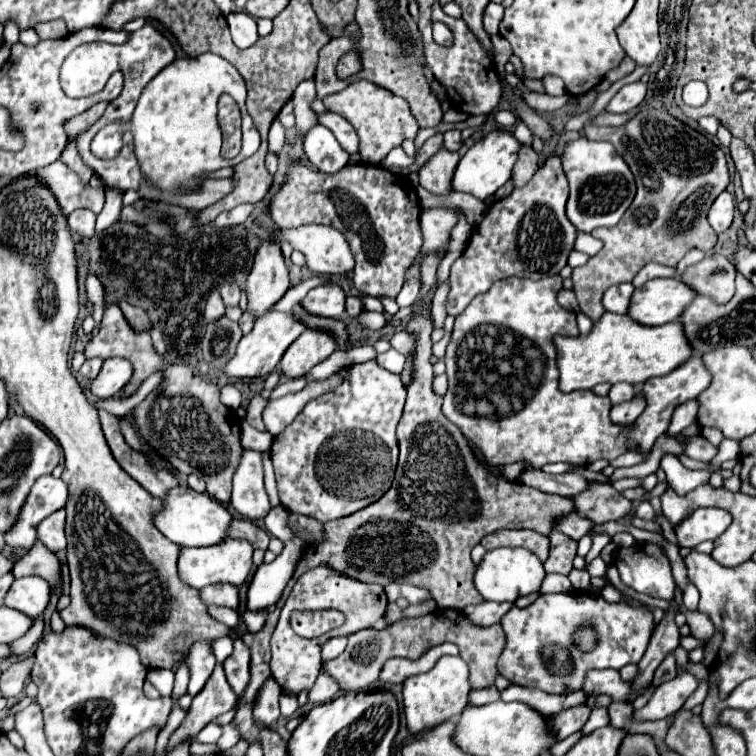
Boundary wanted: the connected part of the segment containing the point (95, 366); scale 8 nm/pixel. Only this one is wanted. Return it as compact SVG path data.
M92 358L92 360L86 360L86 362L82 364L80 374L82 374L84 378L88 378L88 380L94 380L94 378L98 376L100 368L102 368L102 360L100 360L100 358Z

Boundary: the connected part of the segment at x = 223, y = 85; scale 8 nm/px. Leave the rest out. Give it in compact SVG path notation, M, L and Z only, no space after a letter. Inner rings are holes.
M200 54L198 58L178 58L170 66L166 66L142 90L142 96L136 104L136 110L134 110L132 118L128 120L128 132L134 136L134 150L136 150L136 158L140 162L142 178L152 188L158 188L164 192L190 192L190 190L196 192L206 182L204 174L216 172L216 170L226 168L226 166L236 166L244 158L252 156L260 148L260 134L254 128L250 114L246 112L244 100L246 100L244 78L240 76L240 72L230 62L226 62L224 58L220 58L216 54ZM224 92L230 92L230 96L238 102L240 112L242 112L242 134L244 134L242 136L242 152L232 160L226 160L220 156L222 130L220 130L216 114L218 114L218 100Z

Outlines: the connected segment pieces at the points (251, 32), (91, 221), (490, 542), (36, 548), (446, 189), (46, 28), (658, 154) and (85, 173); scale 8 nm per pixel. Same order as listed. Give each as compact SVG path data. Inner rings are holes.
M230 12L226 16L226 22L228 22L230 32L232 32L232 42L238 48L250 48L258 40L256 20L250 14L246 14L246 12Z
M74 210L68 216L68 228L80 234L82 238L92 238L94 224L96 224L96 214L92 210Z
M498 530L490 536L484 536L482 546L486 550L494 550L500 546L520 546L536 554L540 562L546 562L548 558L548 536L542 536L534 530Z
M36 542L32 546L32 550L14 564L12 574L14 574L14 578L40 576L40 578L48 580L50 586L56 586L56 582L60 580L60 562L58 562L56 554L52 554L44 548L42 542Z
M440 148L424 168L420 170L420 186L426 188L430 194L450 194L452 192L452 174L458 166L458 152L448 152Z
M56 20L56 22L48 22L48 24L42 24L40 28L34 28L36 34L42 38L42 40L60 40L68 34L64 22Z
M656 112L656 122L646 122L646 114L638 114L620 128L596 128L588 122L584 126L584 136L588 140L612 142L616 152L630 166L638 186L634 202L616 226L592 230L594 238L600 238L604 246L596 256L588 260L586 266L576 268L572 274L574 294L578 298L580 312L584 312L592 322L598 322L600 316L606 312L602 306L602 296L608 286L632 282L634 276L648 262L676 266L694 248L702 252L714 248L716 232L708 226L708 210L716 196L726 190L730 176L724 152L714 146L704 134L678 122L668 112L660 112L660 116ZM640 166L648 168L648 172L640 172ZM684 202L688 202L688 208L692 202L692 206L700 202L702 214L690 226L672 230L672 220L676 218L676 212L680 212L680 220L684 222L690 218L688 208L682 208Z
M68 144L68 146L66 146L66 150L62 152L60 160L62 160L62 162L66 162L66 164L68 164L68 168L72 168L72 170L80 176L80 180L82 180L84 184L88 184L88 182L90 182L90 178L92 178L92 170L90 170L82 160L80 160L80 154L76 152L74 144Z

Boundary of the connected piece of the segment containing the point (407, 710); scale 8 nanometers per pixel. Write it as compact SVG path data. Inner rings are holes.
M442 656L432 670L426 674L410 676L404 680L404 714L406 724L412 734L420 734L424 730L432 730L442 722L456 718L470 704L470 682L468 682L468 666L460 656Z

